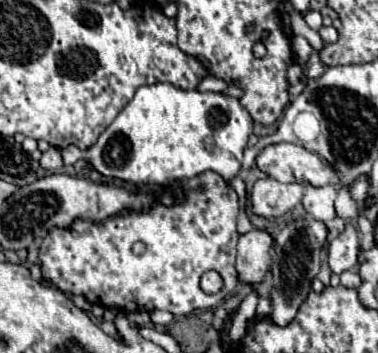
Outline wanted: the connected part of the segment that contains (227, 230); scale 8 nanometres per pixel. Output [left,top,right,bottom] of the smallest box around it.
[38,171,238,317]

